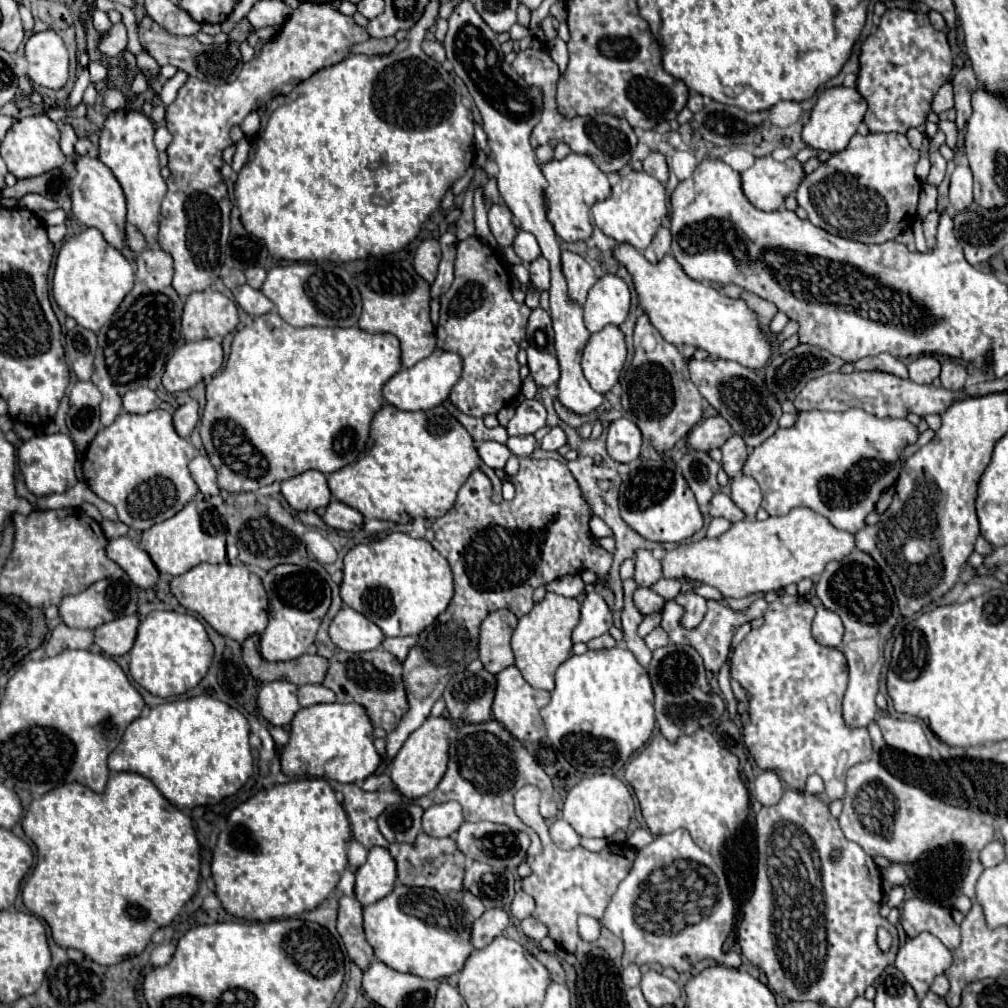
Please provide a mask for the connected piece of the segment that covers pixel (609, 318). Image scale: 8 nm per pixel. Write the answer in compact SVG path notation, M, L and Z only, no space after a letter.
M615 274L601 276L587 294L583 306L585 326L589 332L599 332L607 324L619 326L629 312L631 292L629 286Z

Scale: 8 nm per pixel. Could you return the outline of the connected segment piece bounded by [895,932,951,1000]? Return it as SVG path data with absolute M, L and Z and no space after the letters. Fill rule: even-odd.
M921 932L909 938L897 952L895 966L903 972L907 982L913 986L917 998L921 1000L935 976L943 974L951 964L951 952L929 932Z

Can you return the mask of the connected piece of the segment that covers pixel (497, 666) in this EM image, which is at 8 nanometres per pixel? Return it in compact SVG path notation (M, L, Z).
M509 610L491 612L479 628L479 660L491 674L501 672L513 664L513 652L509 646L511 634L517 626L517 616Z

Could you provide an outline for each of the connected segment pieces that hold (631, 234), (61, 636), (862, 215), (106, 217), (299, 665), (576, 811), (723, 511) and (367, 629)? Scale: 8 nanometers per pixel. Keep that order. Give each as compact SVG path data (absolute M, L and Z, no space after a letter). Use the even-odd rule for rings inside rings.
M623 170L621 180L611 188L611 196L603 202L593 204L591 216L597 228L603 230L603 234L611 236L617 242L627 242L637 250L645 250L657 228L663 222L663 216L667 214L667 202L665 202L665 186L649 176L647 172L637 170Z
M59 624L45 644L45 654L57 656L63 650L89 650L91 644L93 644L93 630L77 630Z
M855 134L843 152L833 154L825 164L803 178L797 188L797 202L801 208L805 208L809 220L829 234L865 244L895 240L905 228L913 224L917 214L917 198L921 190L921 184L915 176L917 160L919 152L909 146L905 134Z
M75 156L73 160L75 164L75 178L71 180L71 202L73 202L73 216L89 226L89 228L97 228L105 240L115 246L117 250L121 250L129 260L131 260L131 252L123 246L125 242L125 196L123 190L117 182L117 178L113 176L113 172L99 160L99 158L89 158L89 156Z
M253 634L241 644L243 662L247 664L251 676L259 682L289 680L291 684L319 684L325 678L327 658L303 654L287 662L267 662L259 654L259 636Z
M597 774L597 776L583 778L579 784L575 784L567 792L561 814L575 828L575 832L579 836L609 838L617 830L625 830L629 826L633 808L635 808L633 796L631 796L629 788L619 778L615 778L613 774Z
M717 492L713 498L711 498L711 510L709 514L715 518L715 516L721 516L721 518L727 518L729 522L739 522L745 518L745 514L733 504L733 500L723 494L723 492Z
M343 606L331 620L329 638L345 652L367 652L381 646L385 634L363 614Z

